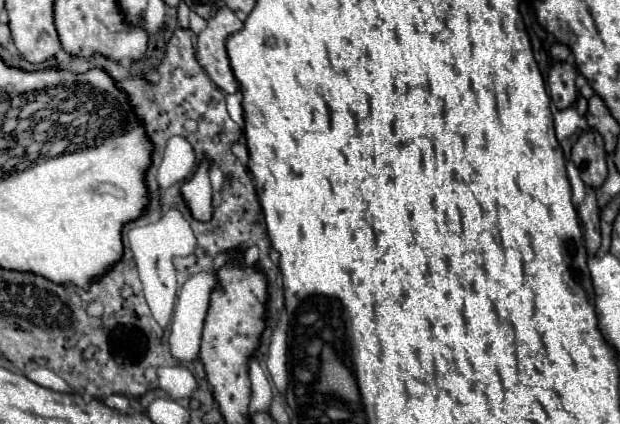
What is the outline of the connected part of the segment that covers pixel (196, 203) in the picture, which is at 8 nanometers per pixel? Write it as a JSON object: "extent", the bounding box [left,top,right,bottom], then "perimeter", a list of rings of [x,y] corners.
{"extent":[181,159,213,221],"perimeter":[[[201,159],[197,171],[181,185],[183,201],[187,203],[191,215],[197,221],[211,221],[213,217],[213,187],[209,179],[211,163],[209,159]]]}

